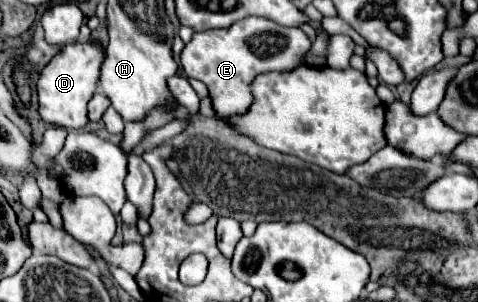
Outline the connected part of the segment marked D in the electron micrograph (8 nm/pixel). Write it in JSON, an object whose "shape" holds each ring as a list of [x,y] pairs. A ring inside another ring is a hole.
{"shape":[[[72,42],[66,44],[42,70],[36,84],[38,92],[38,114],[46,124],[80,130],[86,126],[86,104],[96,90],[96,82],[100,78],[100,64],[102,64],[102,50],[98,44],[80,44]]]}

